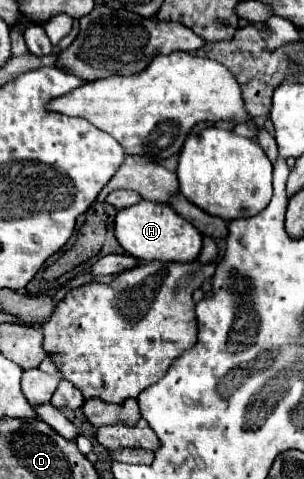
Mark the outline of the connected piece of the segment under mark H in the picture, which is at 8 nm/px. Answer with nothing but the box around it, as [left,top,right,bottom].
[115,201,201,261]

